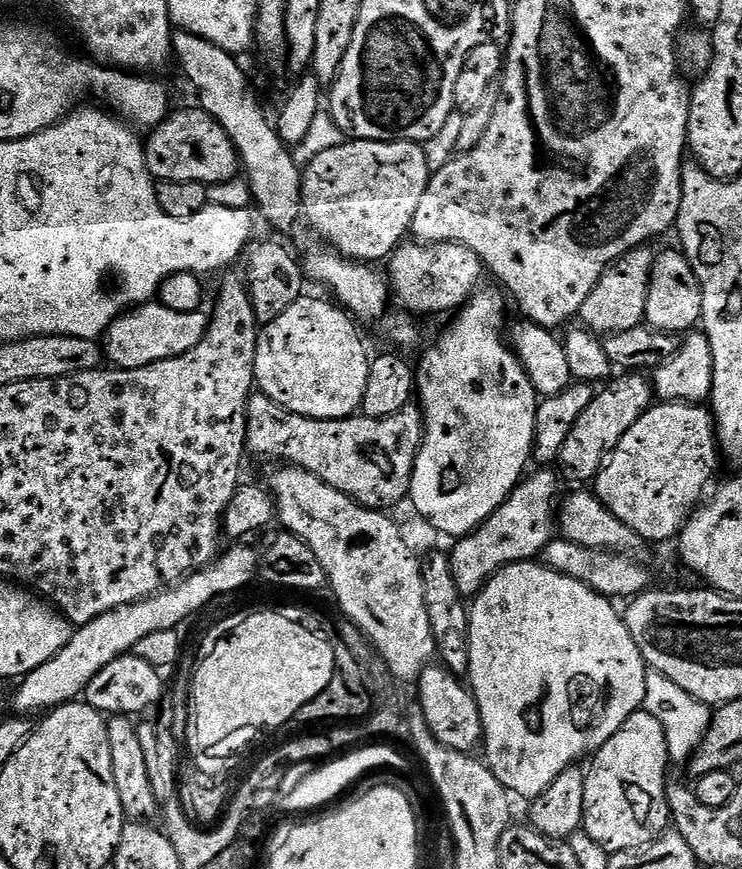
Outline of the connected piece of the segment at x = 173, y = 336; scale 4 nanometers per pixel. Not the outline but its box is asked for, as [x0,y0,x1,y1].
[102,302,209,370]

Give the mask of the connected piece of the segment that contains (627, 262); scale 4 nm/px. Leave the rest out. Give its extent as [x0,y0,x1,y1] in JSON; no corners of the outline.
[578,247,657,338]

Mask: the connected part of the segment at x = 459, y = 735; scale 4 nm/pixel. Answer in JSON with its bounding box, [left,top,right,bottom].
[414,662,484,754]

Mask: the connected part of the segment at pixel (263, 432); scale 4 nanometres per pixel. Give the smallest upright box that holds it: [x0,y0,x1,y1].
[246,394,424,510]

